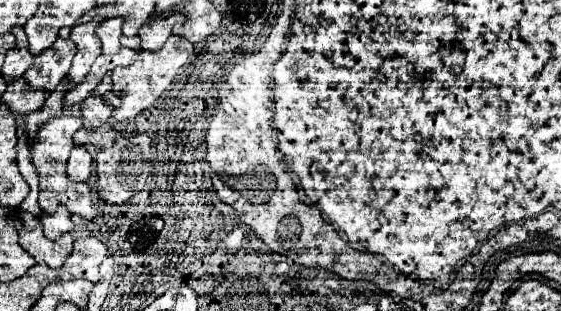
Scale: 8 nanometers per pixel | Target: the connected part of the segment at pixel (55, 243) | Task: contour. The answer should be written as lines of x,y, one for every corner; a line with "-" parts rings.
31,228
31,230
21,230
19,232
19,244
37,260
45,262
51,268
61,268
71,252
73,238
69,232
61,234
57,240
47,240
43,236
41,228

